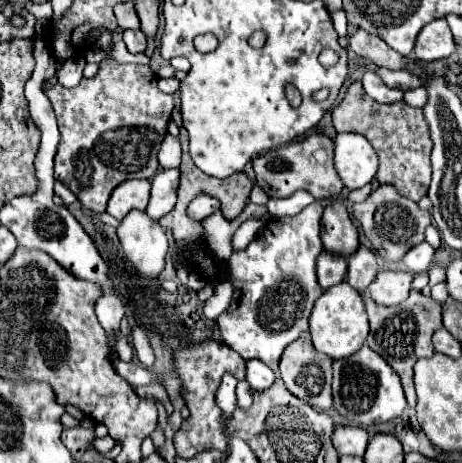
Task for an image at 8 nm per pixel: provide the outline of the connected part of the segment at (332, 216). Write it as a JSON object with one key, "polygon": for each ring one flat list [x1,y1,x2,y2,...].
{"polygon":[[332,203,324,209,322,215,322,245,328,253,350,257,356,253,360,241,358,241,358,229,350,221,348,211,342,203]]}

